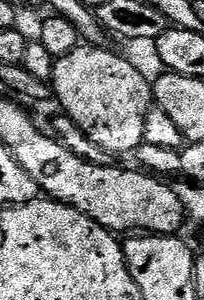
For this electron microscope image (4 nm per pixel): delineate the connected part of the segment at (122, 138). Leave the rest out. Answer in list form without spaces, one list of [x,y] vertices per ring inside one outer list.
[[[80,45],[67,55],[59,55],[54,61],[52,76],[52,91],[61,110],[80,125],[90,139],[95,139],[102,147],[111,153],[117,151],[137,152],[144,142],[144,117],[152,106],[152,83],[145,79],[128,60],[106,47],[91,47]]]

